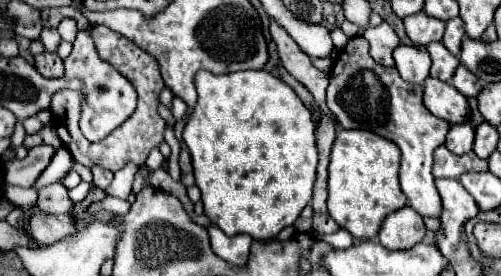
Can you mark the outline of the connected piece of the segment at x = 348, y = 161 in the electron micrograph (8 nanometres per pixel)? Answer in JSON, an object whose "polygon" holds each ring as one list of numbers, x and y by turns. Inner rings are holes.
{"polygon":[[342,129,336,135,328,167,328,211,332,219,356,239,374,239,386,215,406,205,406,195,398,185,398,147,364,129]]}

